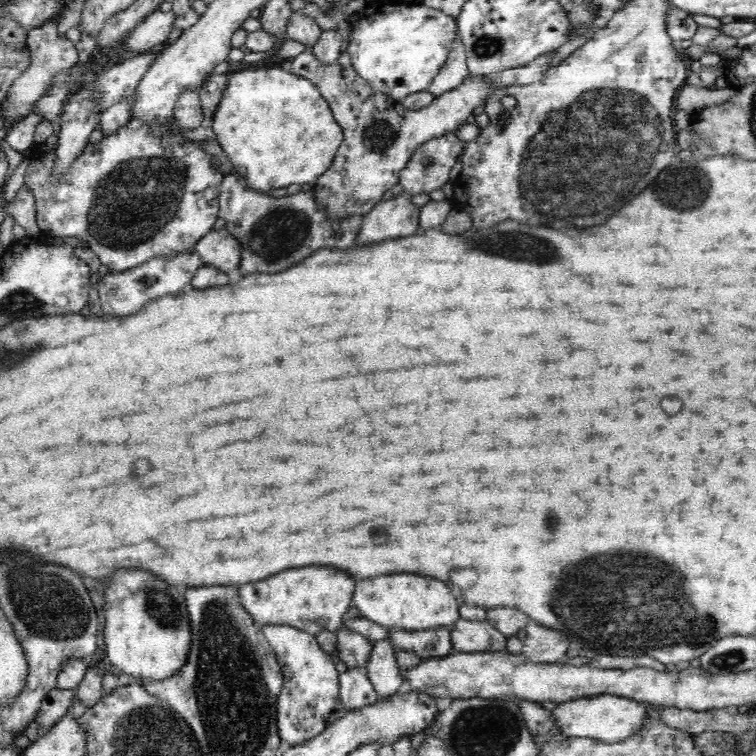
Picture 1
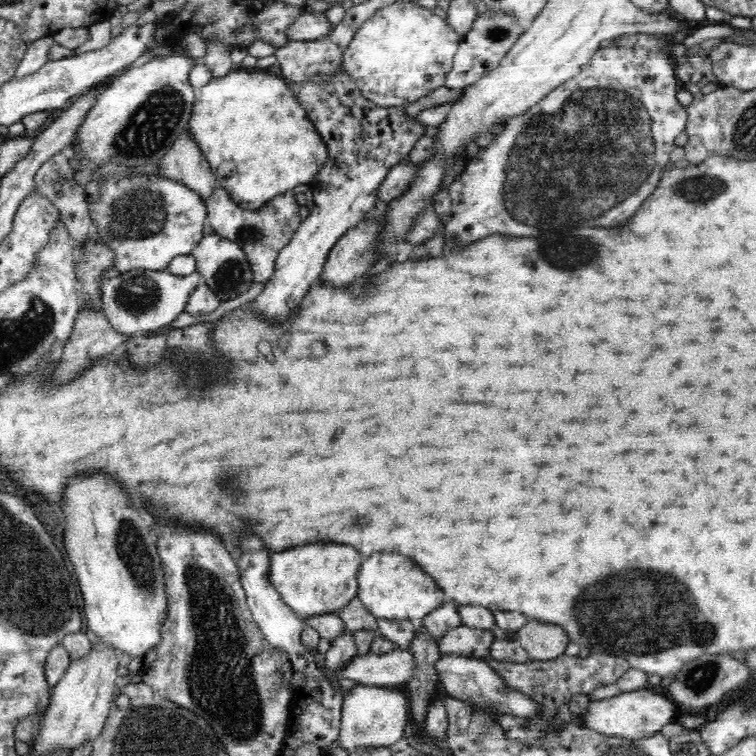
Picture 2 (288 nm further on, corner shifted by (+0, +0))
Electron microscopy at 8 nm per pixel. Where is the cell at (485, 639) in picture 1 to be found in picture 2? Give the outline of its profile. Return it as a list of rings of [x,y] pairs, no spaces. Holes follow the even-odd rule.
[[[458,626],[440,640],[440,652],[442,656],[464,656],[482,660],[490,654],[492,644],[500,636],[502,634],[498,630],[472,630],[468,626]]]

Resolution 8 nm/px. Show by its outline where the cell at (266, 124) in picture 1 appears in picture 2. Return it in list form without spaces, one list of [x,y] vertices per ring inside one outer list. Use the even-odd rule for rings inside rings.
[[[260,68],[248,72],[234,70],[228,76],[214,78],[210,84],[202,86],[200,94],[196,94],[188,130],[192,132],[204,158],[212,164],[212,172],[216,174],[218,184],[224,186],[234,202],[246,210],[258,210],[272,198],[278,198],[300,184],[310,184],[310,180],[316,178],[320,170],[324,170],[322,166],[326,166],[330,158],[326,150],[328,146],[322,142],[314,124],[306,116],[306,110],[298,104],[296,96],[292,94],[292,86],[288,86],[288,82],[276,74]]]

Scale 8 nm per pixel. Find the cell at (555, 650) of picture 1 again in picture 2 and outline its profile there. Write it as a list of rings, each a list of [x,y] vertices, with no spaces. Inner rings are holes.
[[[526,622],[522,630],[518,630],[518,642],[526,648],[532,662],[548,662],[566,652],[570,644],[568,632],[560,626],[550,626],[542,622]]]

